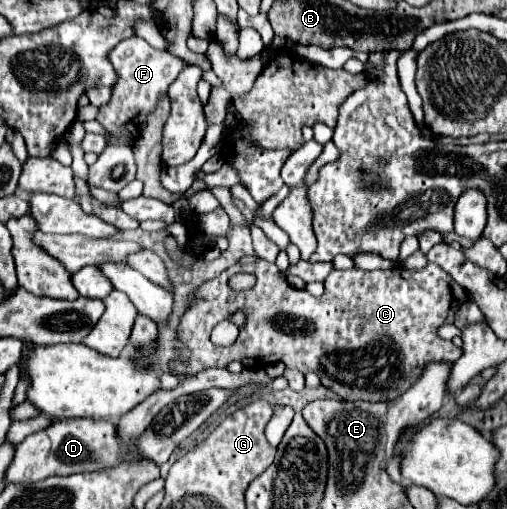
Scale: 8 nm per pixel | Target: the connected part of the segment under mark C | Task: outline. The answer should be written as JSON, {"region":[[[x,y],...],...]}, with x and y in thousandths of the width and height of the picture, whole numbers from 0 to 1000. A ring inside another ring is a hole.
{"region":[[[505,509],[481,525],[458,521],[387,568],[387,587],[355,635],[355,670],[375,686],[375,709],[343,709],[335,725],[383,737],[410,721],[446,721],[465,705],[477,709],[481,721],[529,721],[556,709],[564,721],[588,725],[592,733],[623,733],[635,756],[679,788],[777,788],[821,752],[844,713],[895,713],[911,697],[911,686],[864,658],[868,639],[895,635],[895,572],[888,552],[892,544],[856,517],[844,517],[824,532],[801,525],[773,525],[765,532],[679,528],[655,532],[643,544],[643,572],[635,587],[627,587],[600,568],[572,564],[552,528],[521,509]],[[501,521],[509,521],[509,556],[489,572],[454,568],[454,544],[465,536],[505,536]],[[469,603],[477,603],[485,615],[485,642],[473,650],[465,674],[458,682],[422,678],[414,670],[414,650],[430,631],[446,627]]]}

